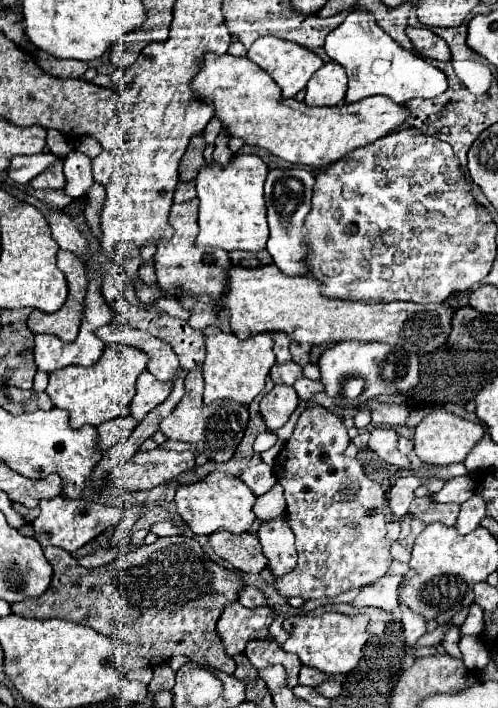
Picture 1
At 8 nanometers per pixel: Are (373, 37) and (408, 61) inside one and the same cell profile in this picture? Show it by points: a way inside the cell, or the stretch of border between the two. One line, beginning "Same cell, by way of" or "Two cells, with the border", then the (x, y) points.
Same cell, by way of (373, 39), (389, 48)

